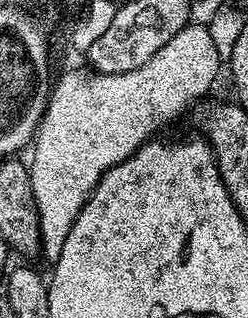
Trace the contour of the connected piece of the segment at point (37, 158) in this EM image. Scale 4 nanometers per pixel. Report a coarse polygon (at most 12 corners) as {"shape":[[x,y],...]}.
{"shape":[[207,26],[136,71],[55,78],[28,165],[58,261],[107,170],[204,96]]}

